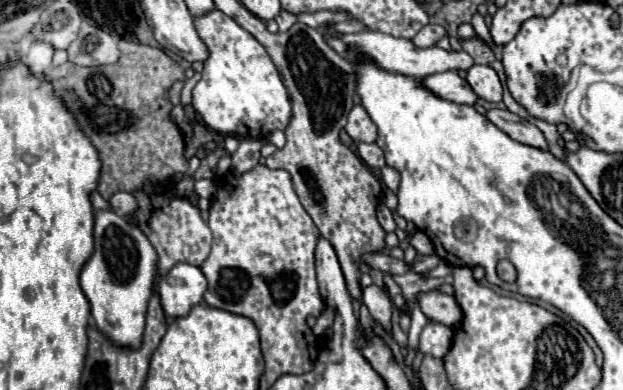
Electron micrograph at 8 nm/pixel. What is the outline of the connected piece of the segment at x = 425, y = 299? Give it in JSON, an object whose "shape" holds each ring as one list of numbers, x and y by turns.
{"shape":[[431,290,431,292,421,292,417,296,421,310,425,312,425,316,429,320,435,320,439,324,445,324,449,328,459,328,463,322,463,312,461,306,457,304,457,300,449,294,443,294,439,290]]}

